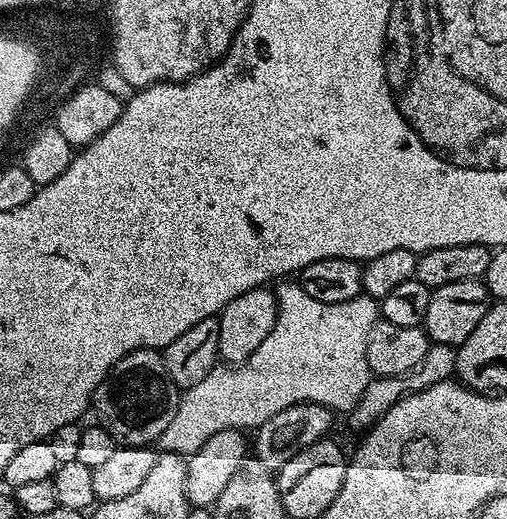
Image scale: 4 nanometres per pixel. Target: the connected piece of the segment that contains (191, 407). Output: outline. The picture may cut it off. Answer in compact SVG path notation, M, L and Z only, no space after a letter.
M282 282L278 286L279 288L276 288L278 317L276 318L276 326L272 326L272 330L268 330L268 338L264 338L264 342L260 342L260 346L256 346L256 354L252 354L244 363L233 366L216 366L201 382L196 382L196 386L185 389L179 395L176 414L172 414L172 422L168 422L168 427L165 428L164 434L160 434L160 438L156 441L157 447L162 452L177 452L183 458L189 458L193 452L200 450L200 446L204 446L204 442L208 442L208 438L212 438L212 434L220 434L220 430L228 430L229 428L257 430L264 422L268 422L268 418L272 418L272 414L280 414L280 410L288 410L288 406L319 404L333 410L335 413L341 414L342 412L342 414L346 414L349 413L351 408L356 406L356 402L360 402L360 394L364 394L364 386L368 386L368 382L372 378L372 373L368 366L368 330L372 330L372 326L380 318L379 301L363 294L352 298L348 302L332 302L329 304L328 302L320 302L316 298L312 298L296 282Z

